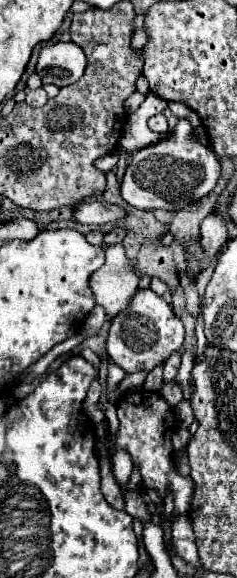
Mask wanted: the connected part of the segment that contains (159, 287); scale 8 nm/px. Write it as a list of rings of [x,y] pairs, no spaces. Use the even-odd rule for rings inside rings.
[[[153,278],[153,280],[151,280],[151,290],[153,290],[157,296],[161,296],[165,302],[171,302],[171,292],[169,292],[169,288],[167,288],[167,284],[165,284],[163,280]]]

